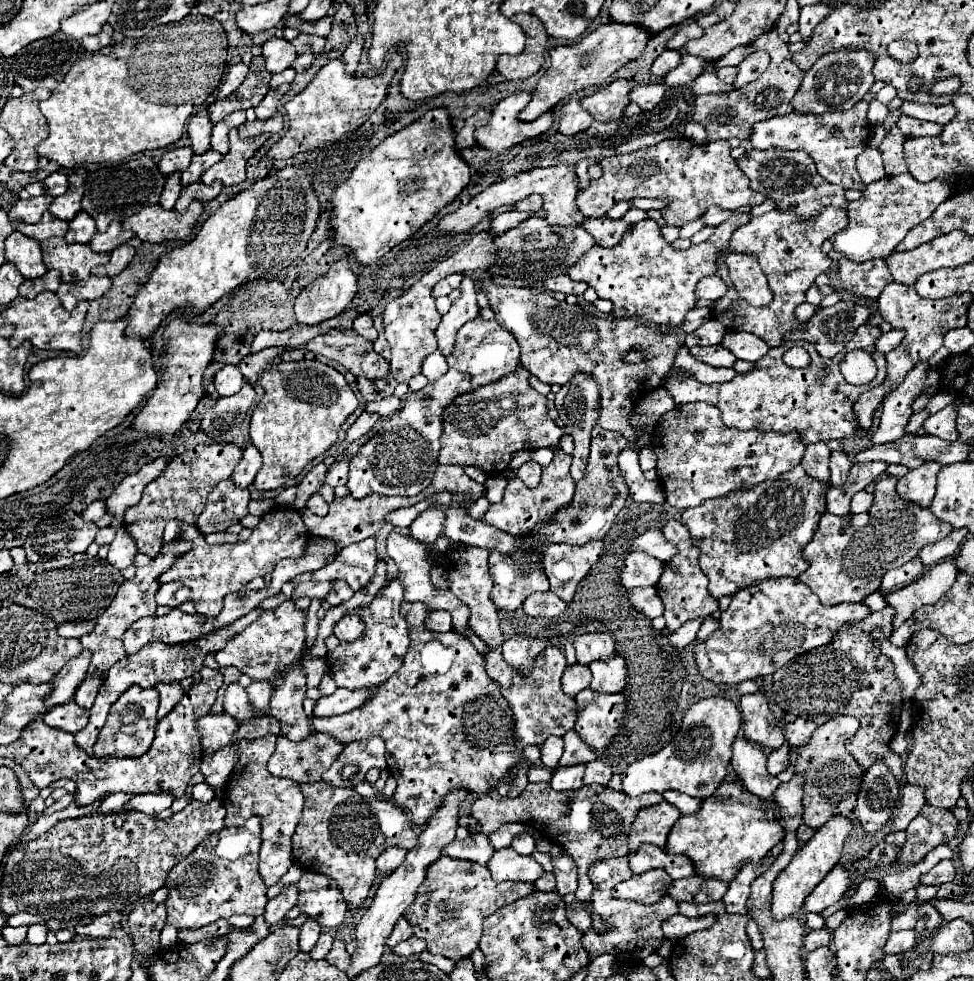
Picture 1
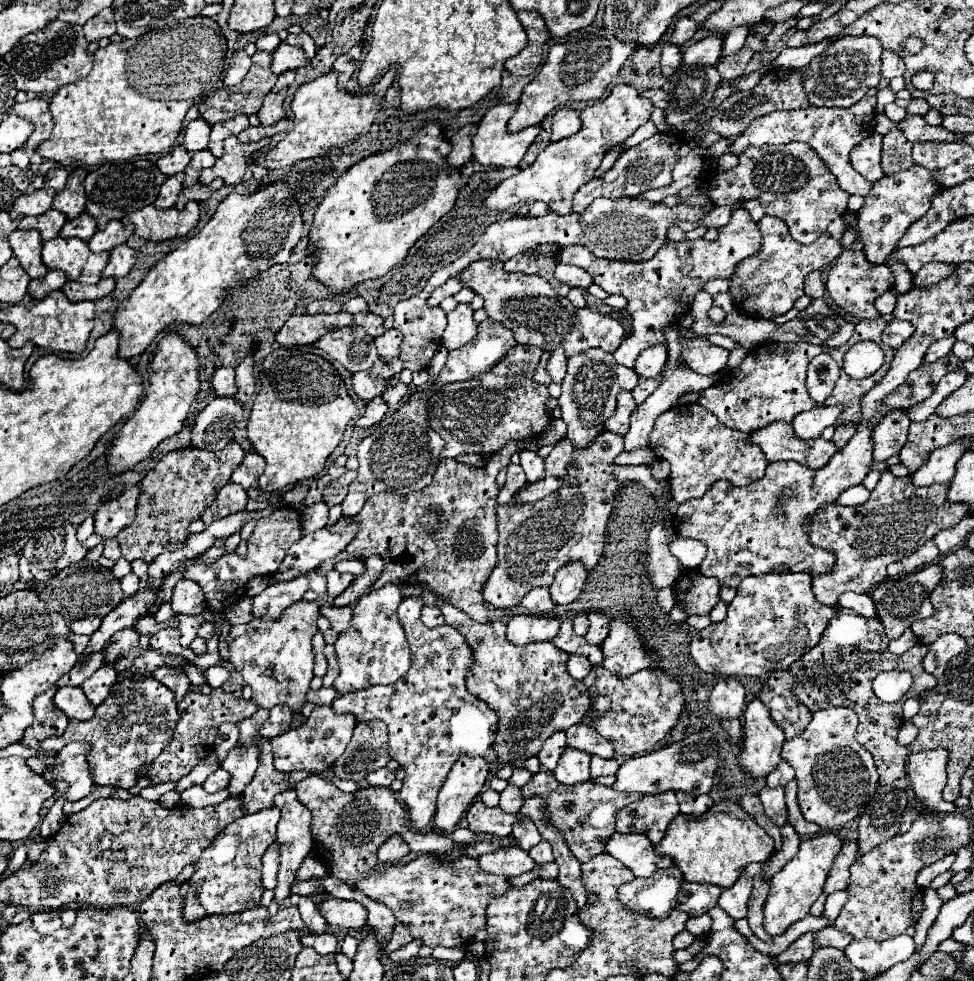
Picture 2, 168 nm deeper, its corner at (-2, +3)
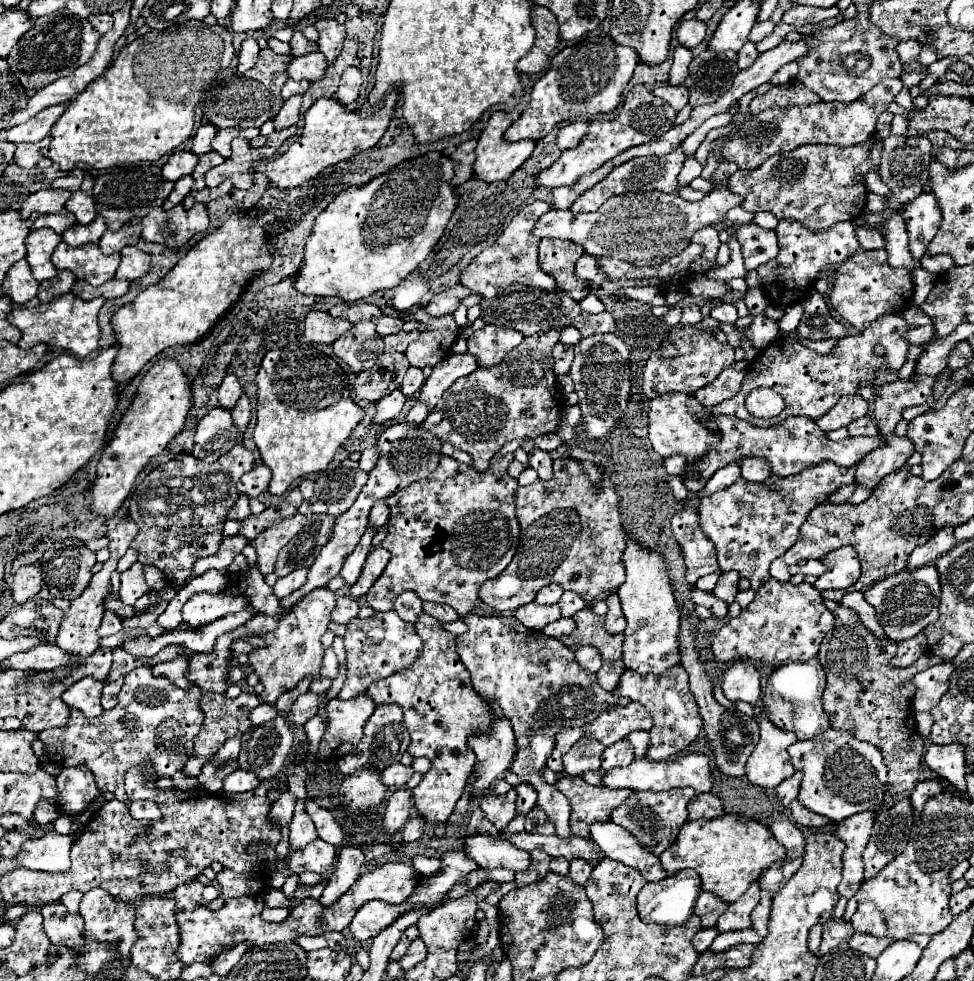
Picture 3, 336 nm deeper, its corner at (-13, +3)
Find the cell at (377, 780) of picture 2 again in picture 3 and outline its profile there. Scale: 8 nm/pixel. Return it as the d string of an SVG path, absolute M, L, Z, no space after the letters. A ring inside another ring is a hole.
M398 762L398 764L392 764L390 768L386 768L382 772L382 782L384 782L384 786L388 786L388 790L398 790L410 780L412 774L414 774L412 766L402 766Z

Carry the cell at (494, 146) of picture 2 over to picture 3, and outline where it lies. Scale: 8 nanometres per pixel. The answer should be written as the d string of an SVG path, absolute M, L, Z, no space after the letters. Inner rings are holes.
M494 112L480 134L476 146L474 174L486 182L506 180L516 168L520 168L532 154L536 142L504 140L504 132L512 126L512 120L506 118L506 112Z

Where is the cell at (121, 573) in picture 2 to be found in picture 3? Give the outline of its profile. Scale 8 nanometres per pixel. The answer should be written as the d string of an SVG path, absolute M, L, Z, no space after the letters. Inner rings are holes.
M137 561L121 573L120 598L124 604L134 604L144 592L148 592L148 586L146 586L143 565Z

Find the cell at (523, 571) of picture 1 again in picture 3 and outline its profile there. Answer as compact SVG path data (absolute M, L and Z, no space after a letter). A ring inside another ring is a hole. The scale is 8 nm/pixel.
M572 456L556 458L552 480L548 482L536 480L530 486L518 488L516 516L520 522L520 544L518 544L516 556L500 576L486 580L478 592L480 600L486 602L490 608L500 610L500 612L516 610L532 602L536 598L536 592L544 584L552 584L552 582L560 584L564 590L578 592L590 604L596 596L604 592L614 592L624 582L622 554L626 548L626 536L622 534L622 522L620 522L620 498L616 496L610 474L604 468L602 468L600 484L596 486L588 478L582 462L578 462Z

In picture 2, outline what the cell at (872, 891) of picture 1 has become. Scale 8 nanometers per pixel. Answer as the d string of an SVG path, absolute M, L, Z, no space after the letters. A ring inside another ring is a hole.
M843 890L843 892L835 892L835 894L831 894L831 896L827 898L823 916L825 916L831 924L835 922L835 918L837 918L839 912L841 912L841 908L845 906L845 900L847 900L847 892L845 892L845 890Z

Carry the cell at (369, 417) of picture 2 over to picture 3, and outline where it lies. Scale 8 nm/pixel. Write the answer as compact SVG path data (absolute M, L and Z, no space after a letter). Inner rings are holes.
M394 390L386 394L380 402L376 402L376 416L372 418L374 424L384 424L392 418L396 418L406 404L406 396L400 390Z

